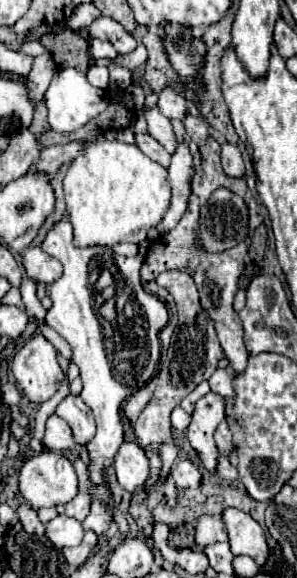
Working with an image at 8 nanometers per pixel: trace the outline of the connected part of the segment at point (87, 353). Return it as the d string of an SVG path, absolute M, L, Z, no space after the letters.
M63 218L59 224L55 224L49 230L41 248L49 256L57 258L63 264L63 276L51 284L49 296L53 300L53 306L47 312L45 322L51 328L55 328L69 342L71 352L73 352L73 360L81 370L81 380L83 380L81 398L93 410L93 416L97 420L97 434L87 444L87 452L91 458L89 478L91 478L91 484L95 484L89 490L93 496L93 504L91 504L91 514L83 520L82 526L84 530L93 530L101 536L109 528L109 524L113 522L113 516L107 510L109 494L107 494L107 488L103 484L105 484L105 468L109 468L113 464L113 458L115 458L119 446L123 444L123 426L121 426L119 410L121 410L123 400L129 394L135 394L137 390L141 390L157 370L157 362L161 356L159 332L169 322L167 304L163 300L159 300L155 294L149 294L143 290L141 278L139 278L139 268L141 268L143 260L139 256L125 258L125 256L119 256L111 248L105 248L105 246L77 248L73 244L73 232L71 232L71 224L67 218Z

